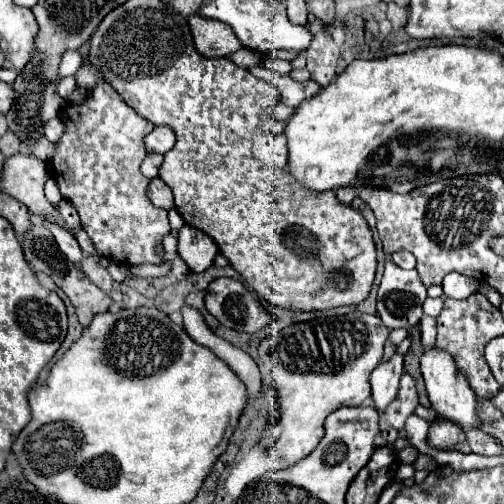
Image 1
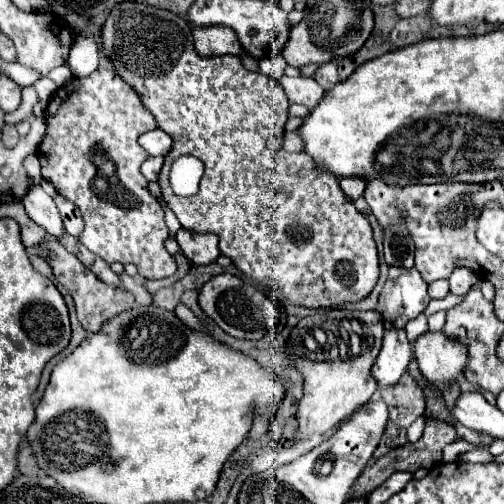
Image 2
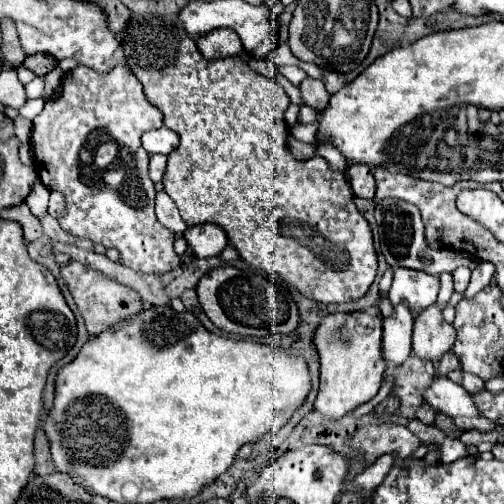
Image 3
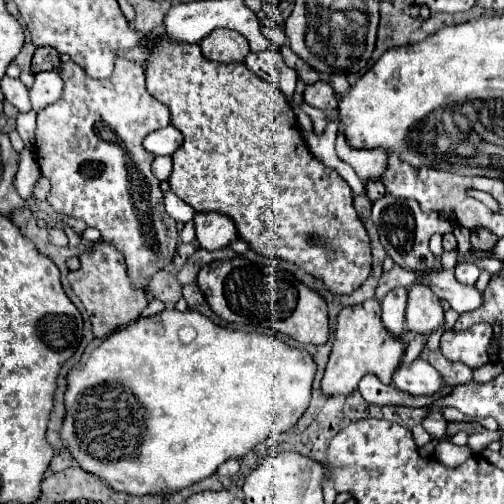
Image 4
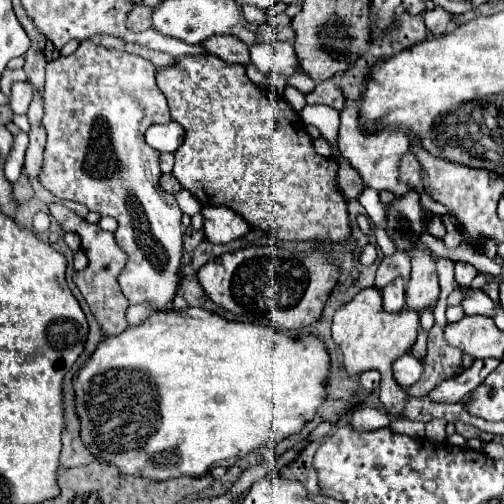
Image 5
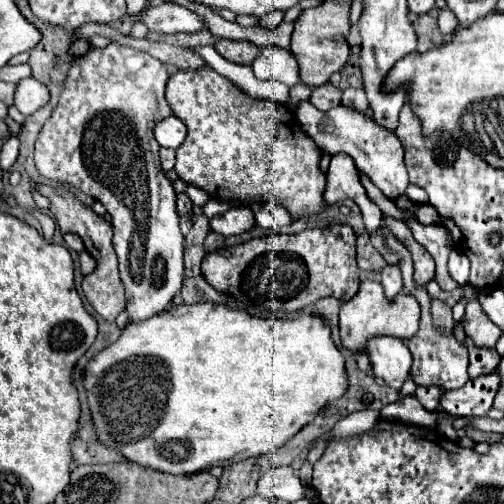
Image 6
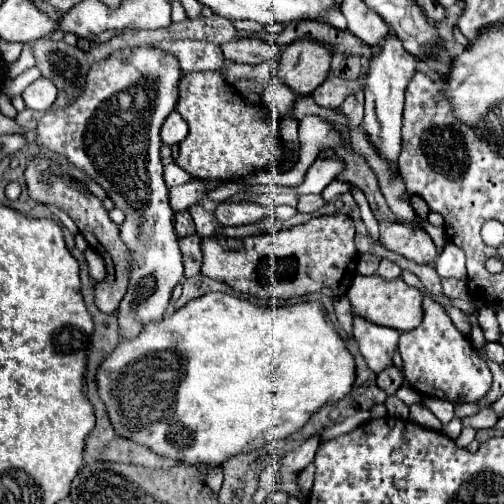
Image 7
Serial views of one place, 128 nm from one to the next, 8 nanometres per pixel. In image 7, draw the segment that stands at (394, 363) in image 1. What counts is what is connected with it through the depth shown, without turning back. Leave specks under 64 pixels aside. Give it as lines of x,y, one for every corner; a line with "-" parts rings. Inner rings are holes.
382,258
382,260
380,260
380,266
378,266
378,274
380,274
382,278
386,278
386,280
392,280
392,278
398,278
398,276
400,276
400,268
398,268
392,260
-
428,296
422,324
400,336
398,350
406,382
422,396
434,396
448,402
480,402
492,386
492,372
482,356
474,350
472,342
456,330
442,306

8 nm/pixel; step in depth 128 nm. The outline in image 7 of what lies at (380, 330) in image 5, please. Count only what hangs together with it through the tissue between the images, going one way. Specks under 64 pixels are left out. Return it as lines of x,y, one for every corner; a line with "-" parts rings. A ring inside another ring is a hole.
356,274
346,294
348,294
348,300
354,312
374,324
382,324
388,328
396,328
400,332
408,332
416,328
422,320
422,294
420,290
408,286
402,278
388,282
378,274
372,274
372,276
-
414,404
410,406
410,420
424,426
424,428
432,428
432,430
442,430
442,424
440,420
430,412
426,410
422,404

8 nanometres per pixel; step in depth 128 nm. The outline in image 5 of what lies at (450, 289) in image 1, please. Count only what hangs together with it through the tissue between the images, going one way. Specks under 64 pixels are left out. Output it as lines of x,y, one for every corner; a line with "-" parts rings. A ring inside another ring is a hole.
458,262
456,264
454,276
456,276
456,282
460,286
470,286
470,282
476,278
476,274
478,274
478,270
472,264
468,264
468,262

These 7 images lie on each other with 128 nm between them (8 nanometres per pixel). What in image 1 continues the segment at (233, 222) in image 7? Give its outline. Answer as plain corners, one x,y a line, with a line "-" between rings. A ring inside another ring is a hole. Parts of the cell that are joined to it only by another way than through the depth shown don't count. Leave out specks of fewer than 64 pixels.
184,224
178,234
178,254
192,272
204,272
212,266
218,254
218,246
204,232

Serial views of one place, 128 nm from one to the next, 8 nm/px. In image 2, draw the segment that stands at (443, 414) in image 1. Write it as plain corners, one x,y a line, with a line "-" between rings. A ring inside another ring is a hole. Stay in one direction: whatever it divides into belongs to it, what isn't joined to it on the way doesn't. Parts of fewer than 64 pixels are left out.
426,330
414,342
414,356
422,374
436,386
464,378
466,348
444,332

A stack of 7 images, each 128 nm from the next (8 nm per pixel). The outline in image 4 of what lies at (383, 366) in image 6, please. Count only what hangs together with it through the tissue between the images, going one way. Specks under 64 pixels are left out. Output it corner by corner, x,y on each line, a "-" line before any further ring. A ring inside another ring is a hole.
416,358
414,362
400,364
396,368
394,386
414,396
432,396
440,388
444,388
444,382
426,360

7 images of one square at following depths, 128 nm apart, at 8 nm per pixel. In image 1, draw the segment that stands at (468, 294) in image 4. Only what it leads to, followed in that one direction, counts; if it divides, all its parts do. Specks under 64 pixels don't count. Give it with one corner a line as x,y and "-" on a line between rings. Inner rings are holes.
392,260
386,262
384,278
378,290
378,316
384,326
410,328
422,318
422,304
426,300
426,286
416,270
402,270

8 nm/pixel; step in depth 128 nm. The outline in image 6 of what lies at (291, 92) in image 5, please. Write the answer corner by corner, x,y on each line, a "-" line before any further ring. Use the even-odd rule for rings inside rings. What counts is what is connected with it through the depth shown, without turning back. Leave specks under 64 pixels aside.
302,102
296,110
296,118
300,122
300,128
316,142
322,154
348,154
356,168
366,172
370,180
382,190
382,194
396,202
400,196
404,196
410,180
404,166
404,150
400,148
400,140
394,132
388,132
386,128
380,128
370,116
362,112
352,112
352,108
336,106
328,112
320,112
310,102

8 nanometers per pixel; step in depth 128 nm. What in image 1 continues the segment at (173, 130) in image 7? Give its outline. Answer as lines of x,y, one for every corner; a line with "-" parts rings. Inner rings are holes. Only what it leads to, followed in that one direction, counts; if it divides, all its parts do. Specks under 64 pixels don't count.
154,128
146,138
144,138
144,146
146,150
152,154
166,154
176,142
176,136
170,128

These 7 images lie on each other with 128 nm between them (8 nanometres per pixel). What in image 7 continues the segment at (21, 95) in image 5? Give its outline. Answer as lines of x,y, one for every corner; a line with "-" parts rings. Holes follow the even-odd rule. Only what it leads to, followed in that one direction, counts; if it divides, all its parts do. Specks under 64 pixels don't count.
38,78
22,92
26,106
32,110
40,110
40,112
48,110
54,104
56,96
58,96
58,90
52,84
52,80
48,80
48,78

